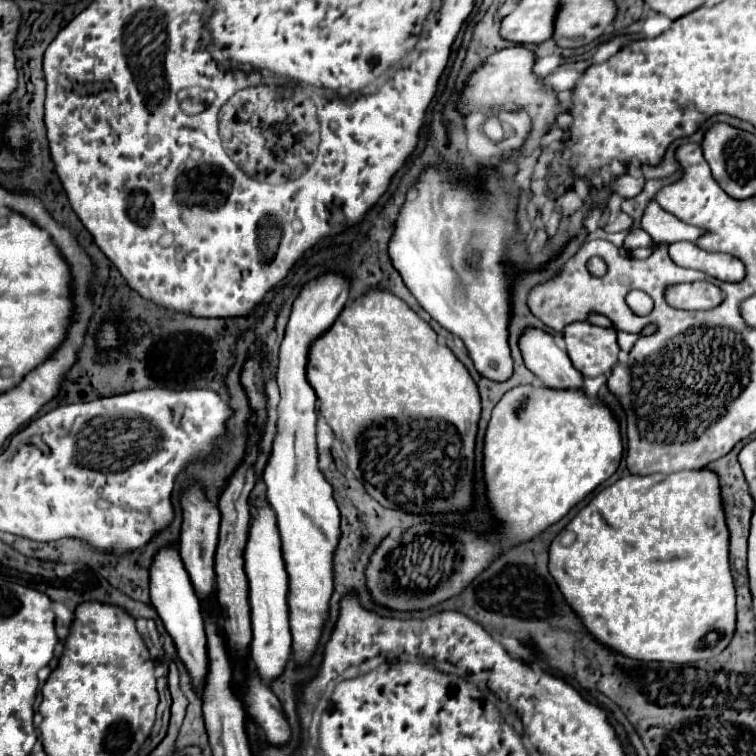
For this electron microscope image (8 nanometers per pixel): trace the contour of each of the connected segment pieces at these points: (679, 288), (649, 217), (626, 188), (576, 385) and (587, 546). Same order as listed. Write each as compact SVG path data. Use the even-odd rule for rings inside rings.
M707 281L669 285L663 295L675 309L713 309L721 303L721 289Z
M649 201L641 215L641 227L653 237L653 241L675 243L675 241L695 241L701 229L687 225L673 213L659 207L657 201Z
M625 171L625 173L619 176L619 182L615 183L613 181L612 183L612 191L618 192L623 199L625 199L625 197L635 197L637 193L641 193L645 179L635 179L635 177L631 177L631 175L629 175L629 171Z
M525 327L519 337L519 349L527 369L551 389L581 389L583 375L571 365L567 351L555 343L555 337L537 327Z
M707 467L679 471L671 475L655 473L655 475L627 475L615 481L611 487L601 489L571 521L569 525L555 537L549 547L549 571L557 581L565 601L579 613L587 629L599 639L601 643L609 645L615 651L625 653L627 657L637 657L643 661L673 661L673 663L687 663L687 661L701 661L711 659L721 653L733 639L735 633L735 585L731 575L729 563L729 529L725 523L725 509L721 497L721 483L719 475ZM607 517L613 517L613 525L607 523Z

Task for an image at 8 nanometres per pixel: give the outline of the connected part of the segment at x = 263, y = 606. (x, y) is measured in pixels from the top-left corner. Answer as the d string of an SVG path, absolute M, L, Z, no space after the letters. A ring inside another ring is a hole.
M265 499L255 501L255 515L249 529L249 541L245 547L245 573L249 579L249 601L251 601L251 625L253 625L253 641L251 641L251 657L257 669L261 669L261 677L275 679L281 675L287 657L291 653L291 633L289 633L289 607L287 607L287 571L283 563L283 551L281 551L281 539L275 523L275 513L271 505Z

